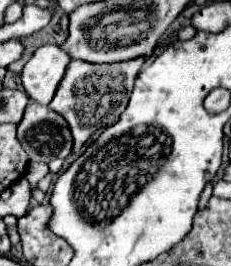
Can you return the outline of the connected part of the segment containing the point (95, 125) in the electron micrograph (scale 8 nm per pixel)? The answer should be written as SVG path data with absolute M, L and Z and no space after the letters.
M136 57L122 63L102 63L102 65L74 59L68 65L62 83L56 89L56 95L50 101L50 107L70 123L74 135L74 151L80 151L94 133L112 125L124 113L130 91L134 87L134 79L144 63L146 63L144 57Z

